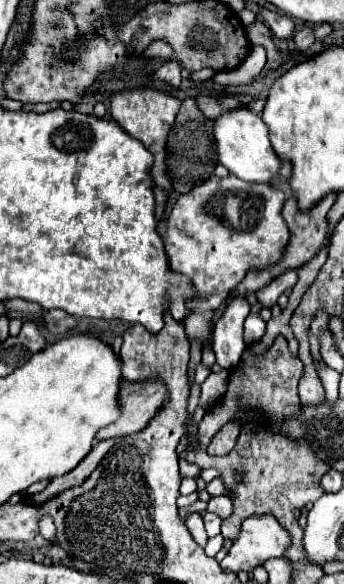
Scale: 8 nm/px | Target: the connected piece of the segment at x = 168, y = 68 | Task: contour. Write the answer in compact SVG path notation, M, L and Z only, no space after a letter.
M168 60L164 62L158 70L156 70L156 78L170 84L172 88L180 88L180 64L176 60Z

